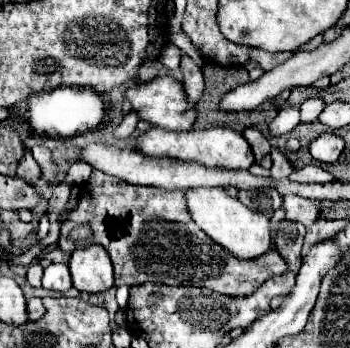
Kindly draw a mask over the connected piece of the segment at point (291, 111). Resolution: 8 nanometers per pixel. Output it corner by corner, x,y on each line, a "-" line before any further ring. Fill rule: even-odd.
285,104
285,108
281,108
279,116
269,124
269,132
271,132
271,136
279,138
279,136
289,134
297,124
299,124
299,108

